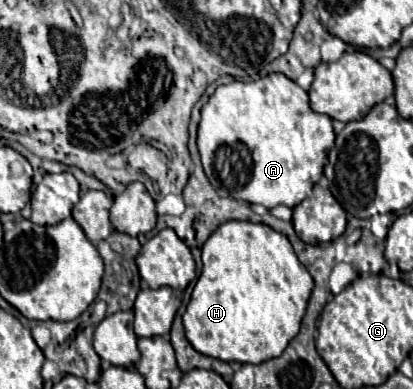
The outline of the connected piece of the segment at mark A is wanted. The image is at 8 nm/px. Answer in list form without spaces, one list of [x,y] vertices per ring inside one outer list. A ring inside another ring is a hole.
[[[270,73],[250,83],[234,81],[228,85],[220,85],[202,107],[198,149],[206,177],[216,189],[224,189],[230,197],[248,203],[260,203],[266,209],[274,209],[276,205],[294,207],[302,203],[322,177],[324,165],[328,163],[328,151],[332,147],[332,119],[328,115],[312,111],[308,93],[282,73]]]

